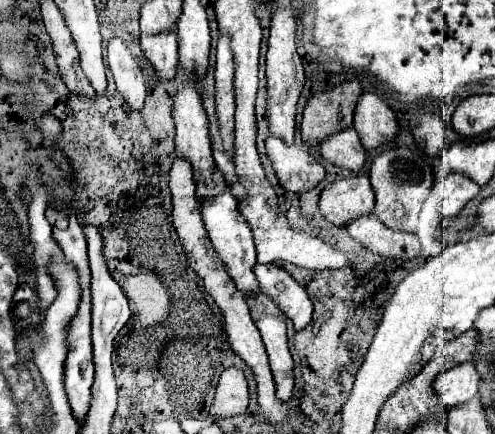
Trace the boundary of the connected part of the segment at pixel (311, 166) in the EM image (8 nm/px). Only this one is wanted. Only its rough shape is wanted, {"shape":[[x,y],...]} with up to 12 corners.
{"shape":[[266,138],[266,154],[284,190],[306,192],[324,166],[302,146]]}

